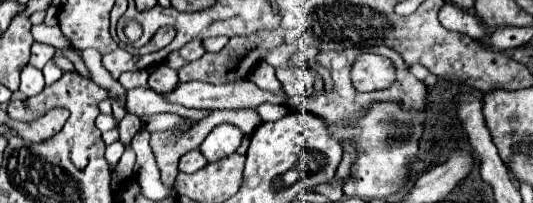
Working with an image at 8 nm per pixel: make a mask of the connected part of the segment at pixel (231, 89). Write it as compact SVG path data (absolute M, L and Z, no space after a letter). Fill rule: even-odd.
M188 81L176 85L172 93L160 97L168 103L178 103L184 107L196 107L196 109L250 109L260 103L284 103L286 95L272 95L260 87L256 87L252 81L238 81L228 85L208 85L200 81Z

